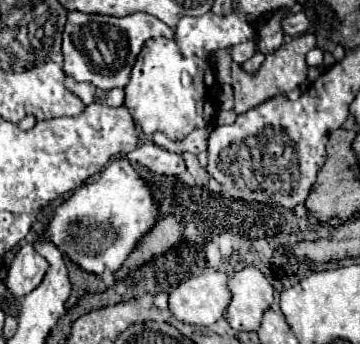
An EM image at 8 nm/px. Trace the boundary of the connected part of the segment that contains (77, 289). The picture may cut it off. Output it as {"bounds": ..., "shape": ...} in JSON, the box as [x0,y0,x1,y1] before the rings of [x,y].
{"bounds":[67,260,107,306],"shape":[[[71,260],[67,262],[69,266],[69,276],[71,276],[71,284],[73,284],[73,290],[71,290],[71,296],[67,300],[69,306],[73,306],[83,294],[87,292],[103,292],[107,290],[107,286],[103,284],[101,276],[95,276],[91,272],[83,272],[77,264],[71,264]]]}

